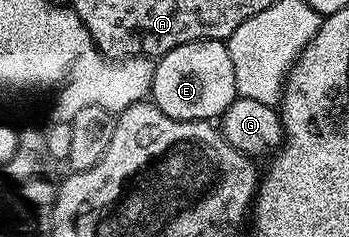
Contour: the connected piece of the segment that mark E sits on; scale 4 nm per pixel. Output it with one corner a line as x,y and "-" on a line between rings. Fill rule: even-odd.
201,39
176,45
154,65
152,102
168,117
184,121
214,121
240,95
240,71
234,68
227,44
220,39

